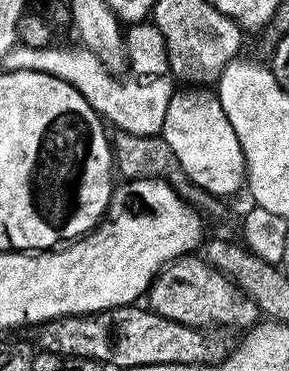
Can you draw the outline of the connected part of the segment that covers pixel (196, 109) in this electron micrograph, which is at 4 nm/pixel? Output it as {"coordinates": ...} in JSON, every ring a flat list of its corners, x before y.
{"coordinates":[[206,87,175,90,167,105,160,136,178,157,187,180,213,195,228,195,243,188,247,180,245,155,234,127,222,109,219,96]]}

